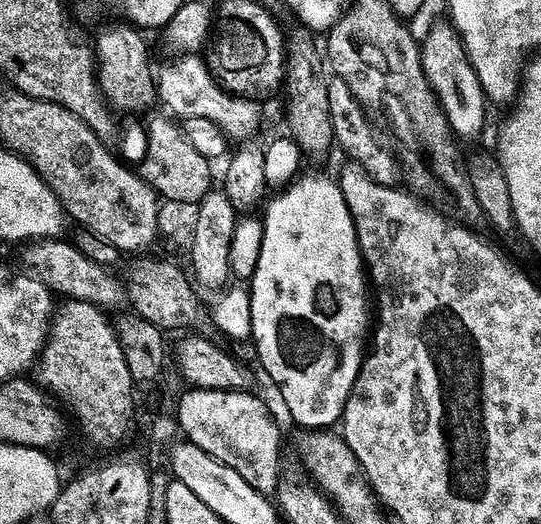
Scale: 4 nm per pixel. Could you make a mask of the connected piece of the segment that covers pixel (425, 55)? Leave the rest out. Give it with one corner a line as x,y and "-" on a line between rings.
443,17
433,24
430,34
421,42
420,54
423,71
446,111
457,138
466,143
480,138
486,127
488,100
451,20

